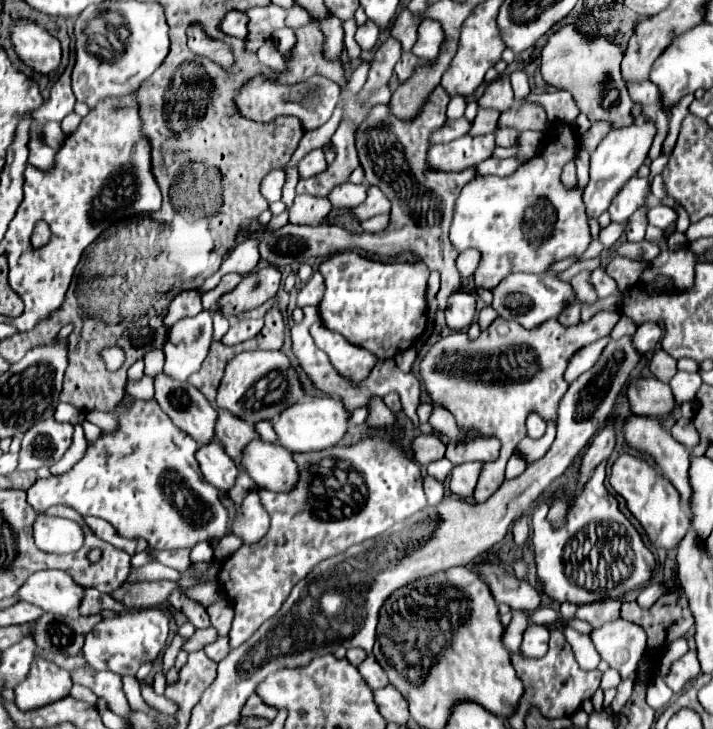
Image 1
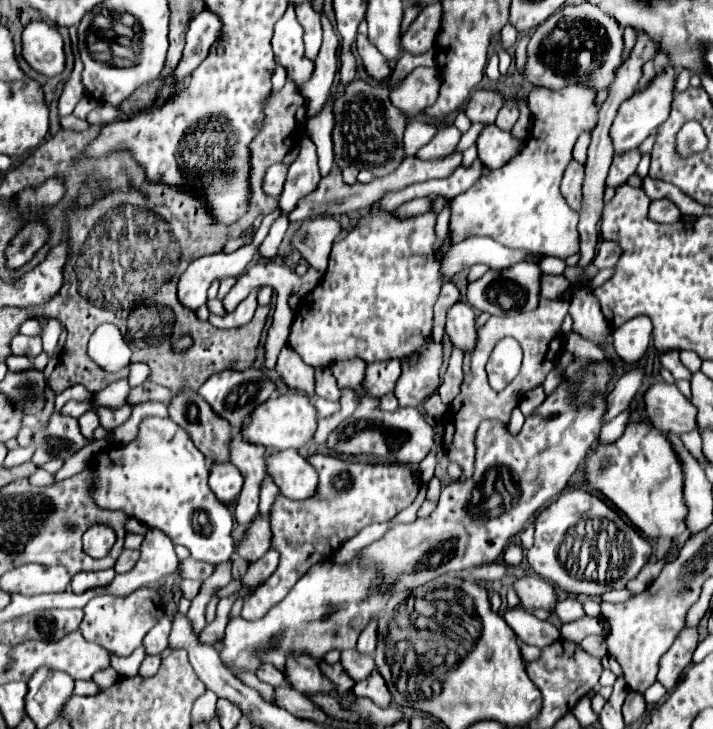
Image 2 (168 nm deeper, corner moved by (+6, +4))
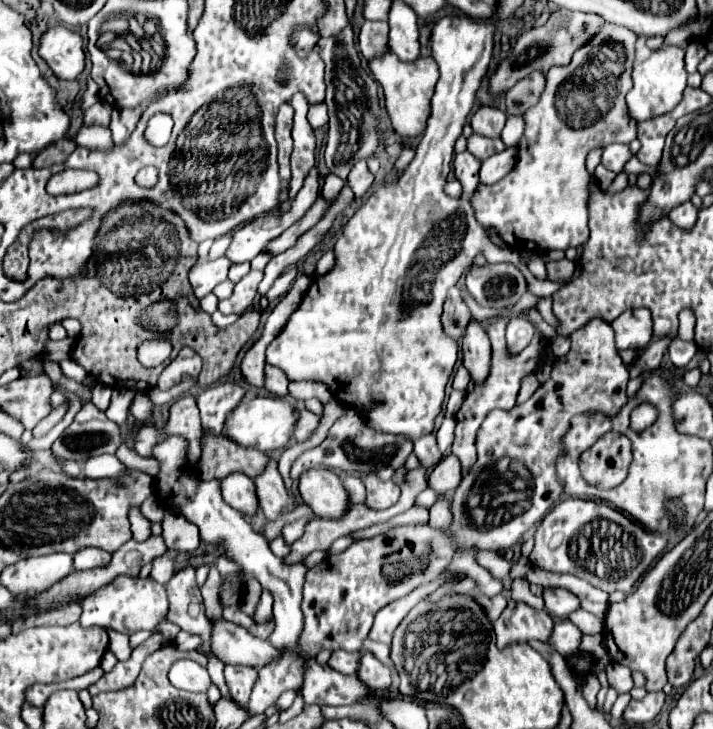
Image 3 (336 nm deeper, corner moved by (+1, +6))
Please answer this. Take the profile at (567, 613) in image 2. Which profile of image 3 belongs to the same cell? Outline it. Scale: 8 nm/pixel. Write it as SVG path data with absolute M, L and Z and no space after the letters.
M574 610L574 614L570 614L570 620L584 632L584 634L596 634L602 632L604 622L600 618L596 618L594 614L586 612L586 610Z

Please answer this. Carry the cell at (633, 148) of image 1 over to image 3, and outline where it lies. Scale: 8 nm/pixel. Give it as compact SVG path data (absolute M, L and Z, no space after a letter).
M666 46L658 52L652 52L648 60L636 62L632 68L632 90L626 94L628 114L634 122L646 122L658 114L666 114L678 106L682 92L686 88L686 70L684 70L684 50L678 46Z

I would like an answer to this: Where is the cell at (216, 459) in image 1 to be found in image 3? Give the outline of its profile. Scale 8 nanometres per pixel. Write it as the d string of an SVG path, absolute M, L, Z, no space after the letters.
M230 474L222 482L222 498L228 506L242 514L254 514L258 508L256 488L246 474Z

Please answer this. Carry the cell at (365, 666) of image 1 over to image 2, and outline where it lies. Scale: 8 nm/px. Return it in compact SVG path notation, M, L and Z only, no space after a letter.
M345 650L341 652L341 666L343 670L349 674L349 678L357 680L365 680L365 676L369 676L369 672L375 668L375 662L369 654L361 654L357 650Z

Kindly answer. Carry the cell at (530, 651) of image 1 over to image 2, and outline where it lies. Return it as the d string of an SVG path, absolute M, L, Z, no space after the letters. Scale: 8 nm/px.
M521 606L507 610L503 614L503 620L513 628L523 644L545 648L559 638L559 630L549 620L539 620Z

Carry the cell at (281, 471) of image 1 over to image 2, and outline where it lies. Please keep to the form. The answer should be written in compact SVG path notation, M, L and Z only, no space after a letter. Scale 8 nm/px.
M295 450L271 454L267 472L277 480L281 494L291 500L307 500L317 494L317 472Z

